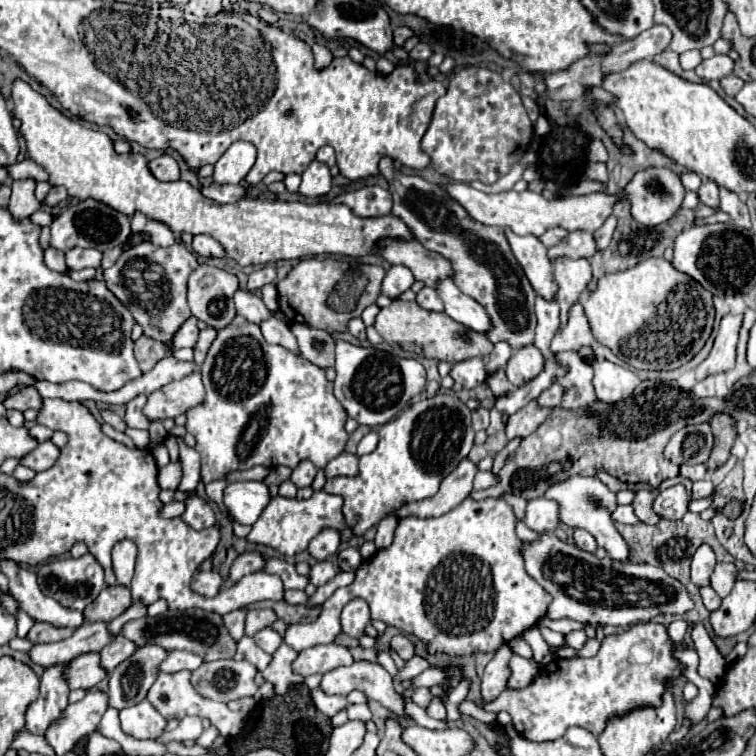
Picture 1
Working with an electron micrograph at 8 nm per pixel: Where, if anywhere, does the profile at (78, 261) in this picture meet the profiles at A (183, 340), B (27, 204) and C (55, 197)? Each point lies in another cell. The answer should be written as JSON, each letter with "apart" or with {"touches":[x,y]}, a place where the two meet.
{"A":"apart","B":"apart","C":"apart"}

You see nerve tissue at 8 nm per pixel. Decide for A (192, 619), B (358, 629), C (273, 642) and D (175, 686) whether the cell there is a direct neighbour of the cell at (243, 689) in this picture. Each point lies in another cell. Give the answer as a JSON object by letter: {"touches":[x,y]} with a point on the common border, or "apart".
{"A":{"touches":[218,659]},"B":"apart","C":"apart","D":{"touches":[202,695]}}

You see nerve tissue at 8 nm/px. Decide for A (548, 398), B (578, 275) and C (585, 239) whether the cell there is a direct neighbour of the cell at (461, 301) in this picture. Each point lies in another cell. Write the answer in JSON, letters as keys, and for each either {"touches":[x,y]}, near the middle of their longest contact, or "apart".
{"A":"apart","B":"apart","C":"apart"}

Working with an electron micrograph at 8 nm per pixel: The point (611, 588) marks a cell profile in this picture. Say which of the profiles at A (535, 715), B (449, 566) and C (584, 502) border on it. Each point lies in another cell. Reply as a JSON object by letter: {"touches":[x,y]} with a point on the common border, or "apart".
{"A":{"touches":[639,622]},"B":{"touches":[535,579]},"C":{"touches":[618,560]}}

